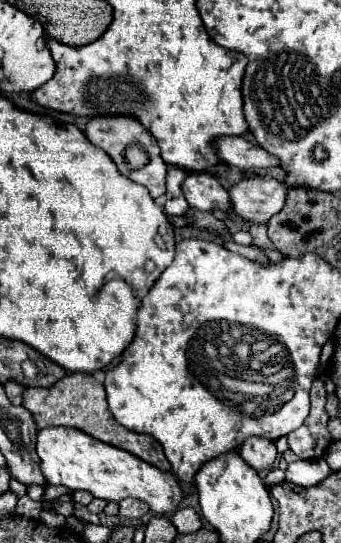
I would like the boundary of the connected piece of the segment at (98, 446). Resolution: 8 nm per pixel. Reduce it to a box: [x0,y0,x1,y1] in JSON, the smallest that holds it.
[36,427,182,515]

